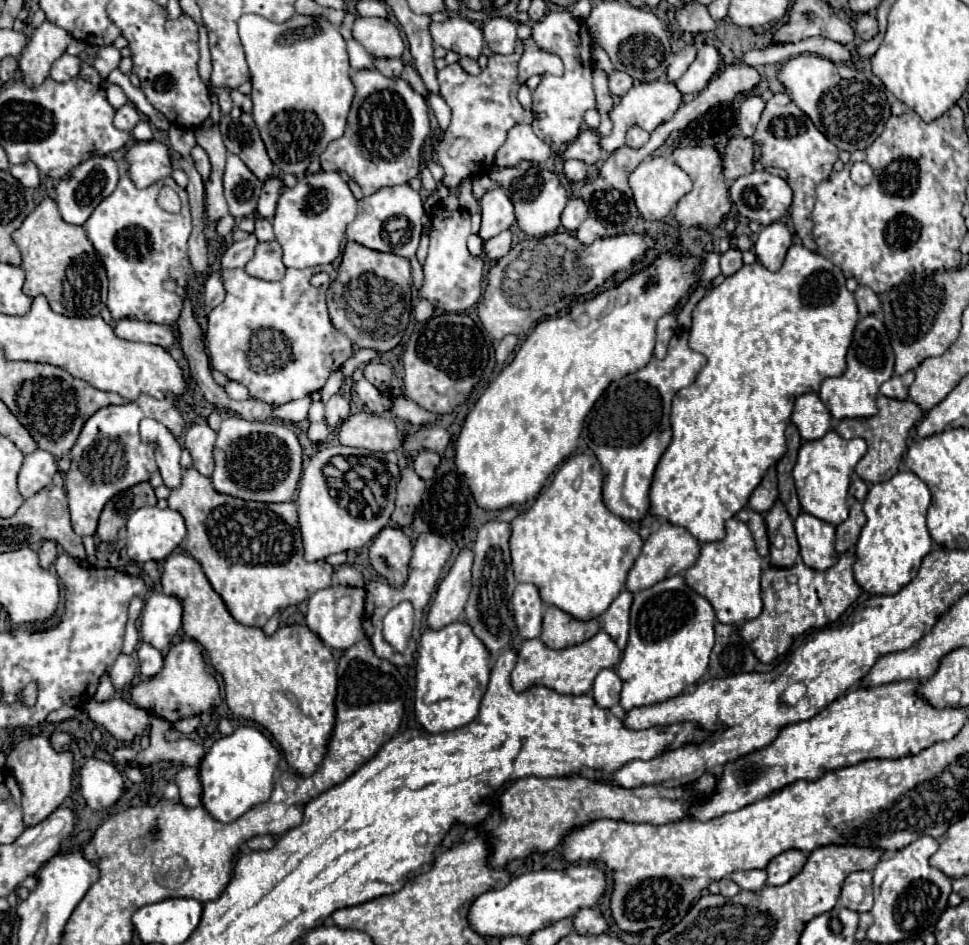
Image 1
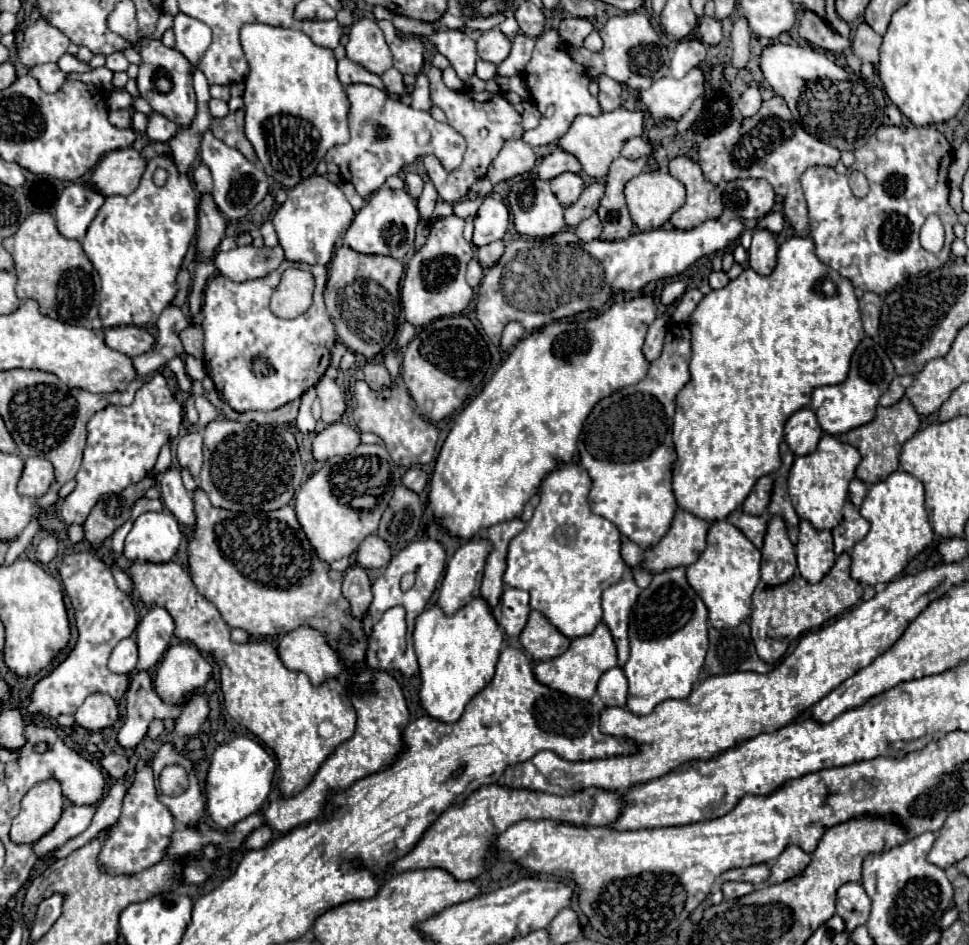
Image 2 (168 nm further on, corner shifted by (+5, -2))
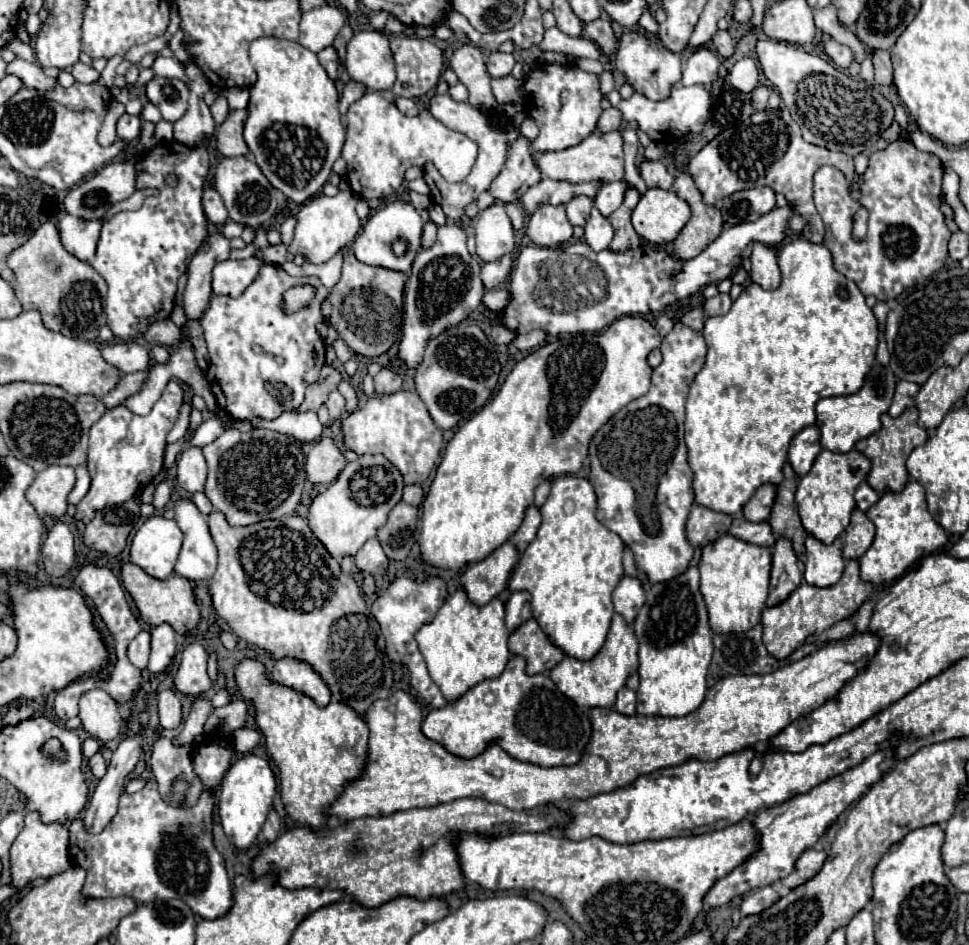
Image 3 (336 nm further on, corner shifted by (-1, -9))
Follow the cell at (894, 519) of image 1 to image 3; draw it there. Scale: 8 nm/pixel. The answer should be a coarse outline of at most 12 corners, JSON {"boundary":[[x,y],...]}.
{"boundary":[[910,480],[866,512],[876,526],[860,578],[884,584],[948,536]]}

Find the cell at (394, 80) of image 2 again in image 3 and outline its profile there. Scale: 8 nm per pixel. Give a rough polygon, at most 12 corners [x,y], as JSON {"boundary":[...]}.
{"boundary":[[396,96],[394,104],[406,116],[416,116],[412,98]]}

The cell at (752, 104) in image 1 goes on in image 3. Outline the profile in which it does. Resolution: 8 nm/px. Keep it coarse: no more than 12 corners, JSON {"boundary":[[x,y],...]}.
{"boundary":[[758,86],[752,92],[752,106],[766,110],[770,88]]}

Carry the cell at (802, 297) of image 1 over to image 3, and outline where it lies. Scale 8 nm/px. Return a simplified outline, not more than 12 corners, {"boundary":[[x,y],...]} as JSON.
{"boundary":[[824,244],[708,316],[686,400],[694,502],[738,514],[878,322]]}

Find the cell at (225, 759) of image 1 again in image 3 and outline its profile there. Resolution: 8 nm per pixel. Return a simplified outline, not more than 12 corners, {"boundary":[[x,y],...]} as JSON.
{"boundary":[[244,754],[220,786],[224,834],[248,848],[272,808],[268,760]]}

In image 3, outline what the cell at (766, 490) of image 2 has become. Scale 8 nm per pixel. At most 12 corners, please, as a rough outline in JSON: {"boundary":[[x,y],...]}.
{"boundary":[[762,484],[744,506],[744,518],[764,522],[776,498],[774,484]]}

